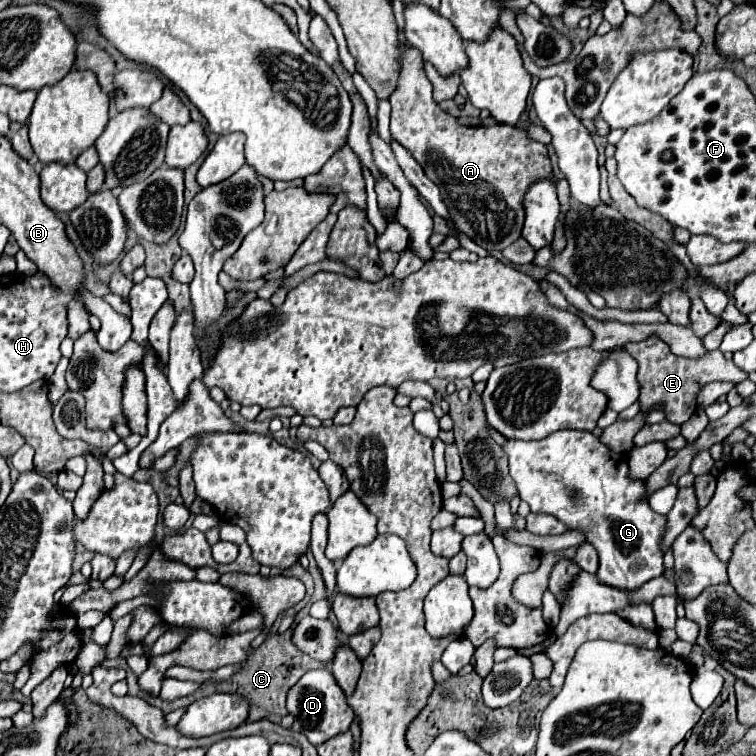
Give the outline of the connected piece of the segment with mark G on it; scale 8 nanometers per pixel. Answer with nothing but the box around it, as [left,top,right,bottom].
[502,429,666,589]

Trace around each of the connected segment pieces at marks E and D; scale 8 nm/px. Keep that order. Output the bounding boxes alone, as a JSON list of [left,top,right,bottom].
[[624,335,748,425],[286,667,354,745]]

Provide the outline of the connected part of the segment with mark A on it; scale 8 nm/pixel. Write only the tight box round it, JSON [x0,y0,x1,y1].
[390,43,552,251]

